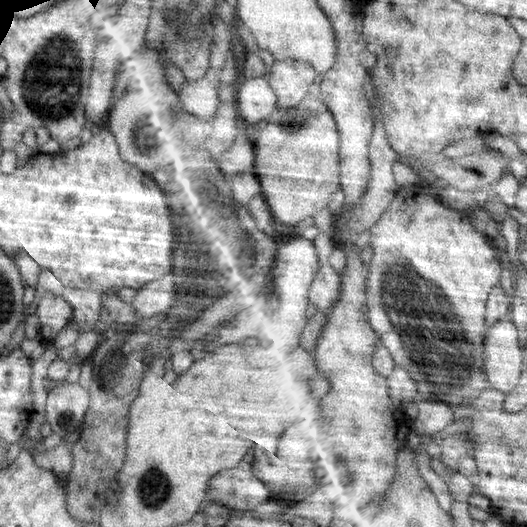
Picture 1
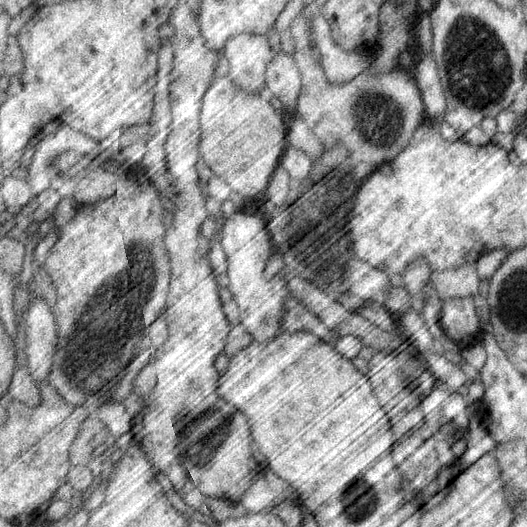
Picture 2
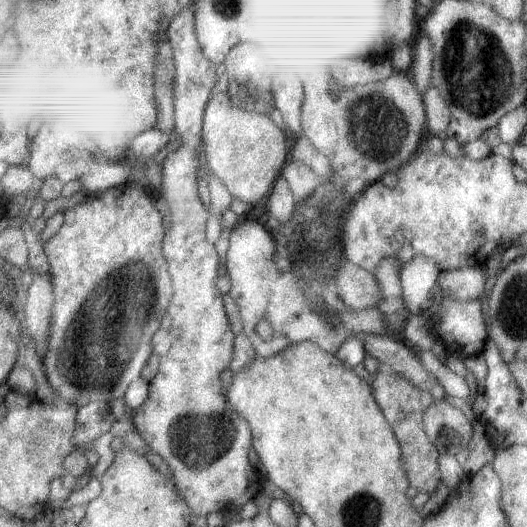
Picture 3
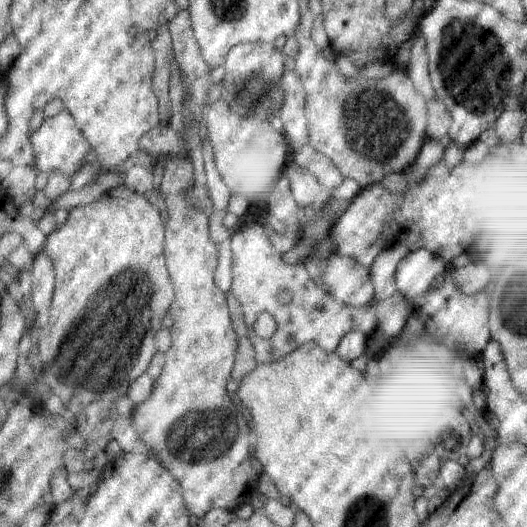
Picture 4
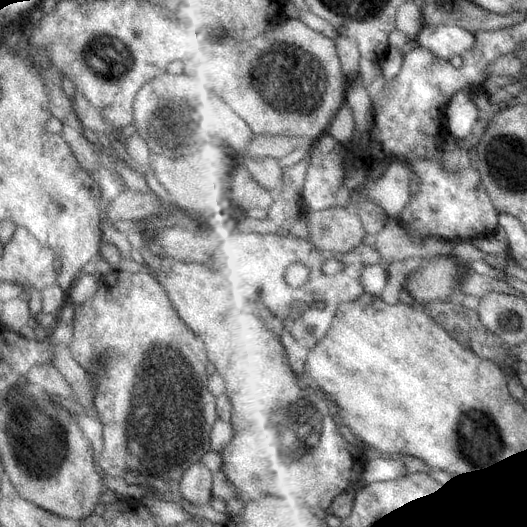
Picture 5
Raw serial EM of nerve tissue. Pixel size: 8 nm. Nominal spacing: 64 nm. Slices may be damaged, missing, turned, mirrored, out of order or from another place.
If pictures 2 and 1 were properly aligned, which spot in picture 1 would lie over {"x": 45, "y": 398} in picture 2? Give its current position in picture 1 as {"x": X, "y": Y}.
{"x": 497, "y": 404}

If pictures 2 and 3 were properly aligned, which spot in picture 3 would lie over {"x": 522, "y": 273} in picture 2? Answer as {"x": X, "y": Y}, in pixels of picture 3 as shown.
{"x": 524, "y": 283}

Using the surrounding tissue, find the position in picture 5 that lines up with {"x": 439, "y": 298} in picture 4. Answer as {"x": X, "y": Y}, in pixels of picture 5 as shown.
{"x": 432, "y": 202}

